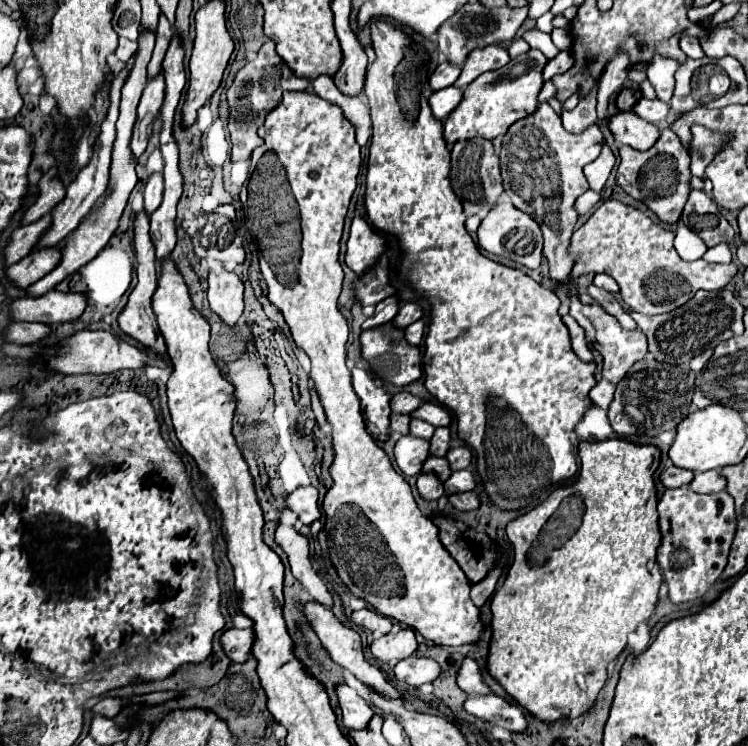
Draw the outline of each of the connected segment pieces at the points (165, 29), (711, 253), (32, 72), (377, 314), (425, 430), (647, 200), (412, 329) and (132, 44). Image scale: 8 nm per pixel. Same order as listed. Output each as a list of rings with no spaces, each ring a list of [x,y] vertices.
[[[160,13],[160,21],[158,21],[158,27],[156,27],[156,47],[154,47],[152,59],[148,63],[148,77],[154,77],[160,71],[160,65],[162,65],[162,59],[168,51],[170,39],[172,39],[172,25],[164,17],[164,13]]]
[[[716,245],[704,253],[704,259],[708,259],[710,263],[730,263],[732,253],[730,253],[728,245]]]
[[[32,67],[32,69],[22,69],[18,71],[18,77],[16,77],[16,83],[18,83],[18,89],[20,89],[20,95],[28,93],[28,87],[38,79],[38,67]]]
[[[388,297],[388,299],[380,301],[380,303],[376,305],[374,315],[362,323],[362,329],[370,329],[370,327],[384,325],[384,323],[392,321],[394,315],[398,313],[398,307],[400,307],[400,305],[398,305],[398,299],[396,299],[396,297]]]
[[[412,419],[410,421],[410,435],[414,437],[420,437],[420,439],[430,439],[434,433],[434,427],[426,421],[420,421],[420,419]]]
[[[664,129],[660,139],[648,151],[636,151],[628,145],[620,147],[620,165],[616,171],[616,183],[634,199],[642,201],[650,211],[658,215],[662,223],[678,223],[682,209],[686,205],[690,193],[690,157],[688,151],[682,147],[680,139],[670,131]]]
[[[416,321],[410,327],[406,327],[406,341],[410,345],[420,345],[422,335],[424,335],[424,321]]]
[[[120,39],[120,45],[118,45],[118,49],[116,49],[116,57],[126,63],[128,59],[132,59],[132,55],[136,53],[136,49],[138,49],[138,43],[136,43],[136,41]]]

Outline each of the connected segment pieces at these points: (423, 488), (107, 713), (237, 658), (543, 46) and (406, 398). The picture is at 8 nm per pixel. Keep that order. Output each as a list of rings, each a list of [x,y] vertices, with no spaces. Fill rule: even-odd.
[[[422,473],[422,475],[418,475],[418,483],[416,483],[416,487],[418,487],[420,497],[426,499],[426,501],[436,501],[436,499],[440,499],[440,497],[444,495],[444,487],[442,487],[442,483],[440,483],[438,477],[432,475],[432,473],[428,473],[428,475]]]
[[[106,697],[106,699],[100,699],[100,701],[92,707],[92,713],[98,713],[98,715],[102,715],[102,717],[114,717],[114,715],[120,711],[122,705],[126,705],[126,701]]]
[[[226,629],[220,637],[220,645],[230,661],[244,663],[248,659],[248,653],[252,649],[254,635],[252,629]]]
[[[528,29],[528,31],[524,31],[522,39],[524,39],[532,49],[540,49],[548,59],[552,59],[552,57],[558,53],[558,49],[554,47],[554,43],[550,41],[550,35],[548,35],[548,33],[542,33],[542,31],[538,31],[538,29]]]
[[[400,391],[392,397],[390,401],[390,409],[392,413],[412,413],[416,409],[416,405],[420,405],[420,399],[406,393],[406,391]]]

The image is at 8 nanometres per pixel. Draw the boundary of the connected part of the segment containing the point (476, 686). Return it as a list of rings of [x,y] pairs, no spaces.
[[[470,657],[462,659],[460,667],[458,667],[458,675],[456,675],[456,683],[464,693],[470,695],[480,695],[480,693],[490,693],[490,689],[484,685],[478,663]]]

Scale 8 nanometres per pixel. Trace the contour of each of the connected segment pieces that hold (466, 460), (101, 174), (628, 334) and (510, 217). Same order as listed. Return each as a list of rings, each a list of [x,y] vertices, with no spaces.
[[[456,447],[456,449],[450,449],[446,453],[446,459],[448,459],[452,471],[460,471],[460,469],[466,469],[470,465],[472,453],[468,447]]]
[[[128,61],[126,69],[122,69],[122,73],[112,81],[112,89],[110,89],[110,109],[108,109],[108,115],[102,123],[102,131],[100,131],[100,137],[94,145],[94,155],[90,159],[90,163],[78,173],[76,181],[70,183],[70,187],[66,189],[66,197],[48,213],[52,217],[52,225],[48,227],[48,233],[44,233],[44,237],[40,237],[40,241],[36,243],[36,249],[48,249],[60,241],[66,239],[66,235],[70,235],[78,223],[90,213],[90,209],[96,205],[96,201],[102,197],[102,193],[106,191],[106,185],[108,185],[108,169],[110,169],[110,155],[112,155],[112,143],[114,143],[114,137],[116,137],[116,119],[118,119],[118,103],[120,103],[120,89],[124,85],[124,79],[128,75],[132,67],[132,61]]]
[[[570,287],[572,291],[572,299],[570,299],[570,315],[576,319],[576,323],[586,331],[586,339],[594,343],[594,347],[600,351],[604,367],[602,367],[602,375],[604,379],[608,379],[610,383],[620,383],[624,379],[624,375],[628,373],[628,367],[632,367],[636,361],[640,361],[646,355],[648,343],[646,337],[640,329],[636,331],[626,331],[620,327],[620,323],[616,321],[616,317],[612,317],[610,313],[606,313],[600,305],[582,305],[578,301],[578,297],[574,295],[574,287]]]
[[[498,203],[490,209],[490,213],[484,217],[484,221],[478,227],[478,243],[484,251],[506,257],[528,269],[538,269],[538,265],[542,261],[540,225],[530,215],[518,211],[512,203]]]

